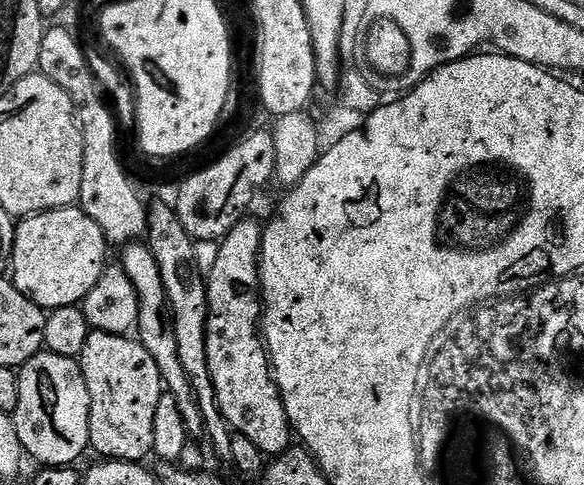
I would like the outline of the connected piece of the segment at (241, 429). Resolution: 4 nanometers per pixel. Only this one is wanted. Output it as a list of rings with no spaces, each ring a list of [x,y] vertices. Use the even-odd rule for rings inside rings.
[[[246,216],[240,222],[235,224],[235,228],[231,228],[231,232],[226,234],[219,242],[219,256],[215,259],[215,264],[207,272],[206,300],[208,302],[209,316],[206,320],[206,352],[207,352],[207,368],[210,369],[211,383],[214,384],[215,396],[217,397],[218,408],[225,417],[226,424],[229,426],[233,434],[242,434],[247,436],[247,440],[252,440],[255,448],[259,448],[259,452],[263,452],[266,456],[276,456],[284,454],[286,450],[294,445],[295,435],[292,426],[289,425],[289,417],[285,411],[285,405],[281,399],[281,393],[277,387],[276,380],[273,379],[273,369],[269,367],[269,356],[265,352],[265,343],[261,333],[261,316],[263,313],[263,303],[261,300],[261,232],[262,223],[259,221],[252,222],[252,217]]]

